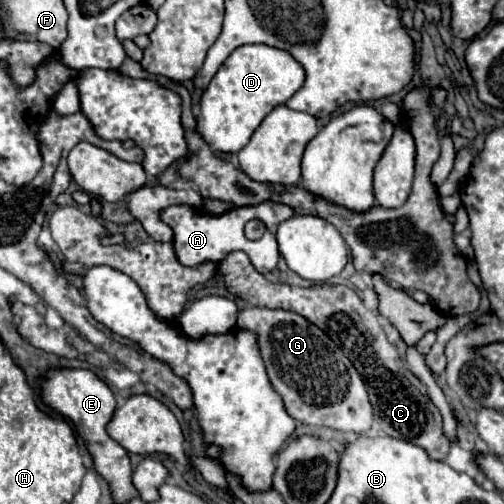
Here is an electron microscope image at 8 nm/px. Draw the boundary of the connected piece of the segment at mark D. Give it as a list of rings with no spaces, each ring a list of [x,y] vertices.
[[[241,45],[219,67],[209,87],[201,97],[201,115],[197,117],[197,131],[217,151],[239,153],[251,139],[259,123],[277,107],[291,99],[303,85],[305,71],[283,49],[269,45]]]

